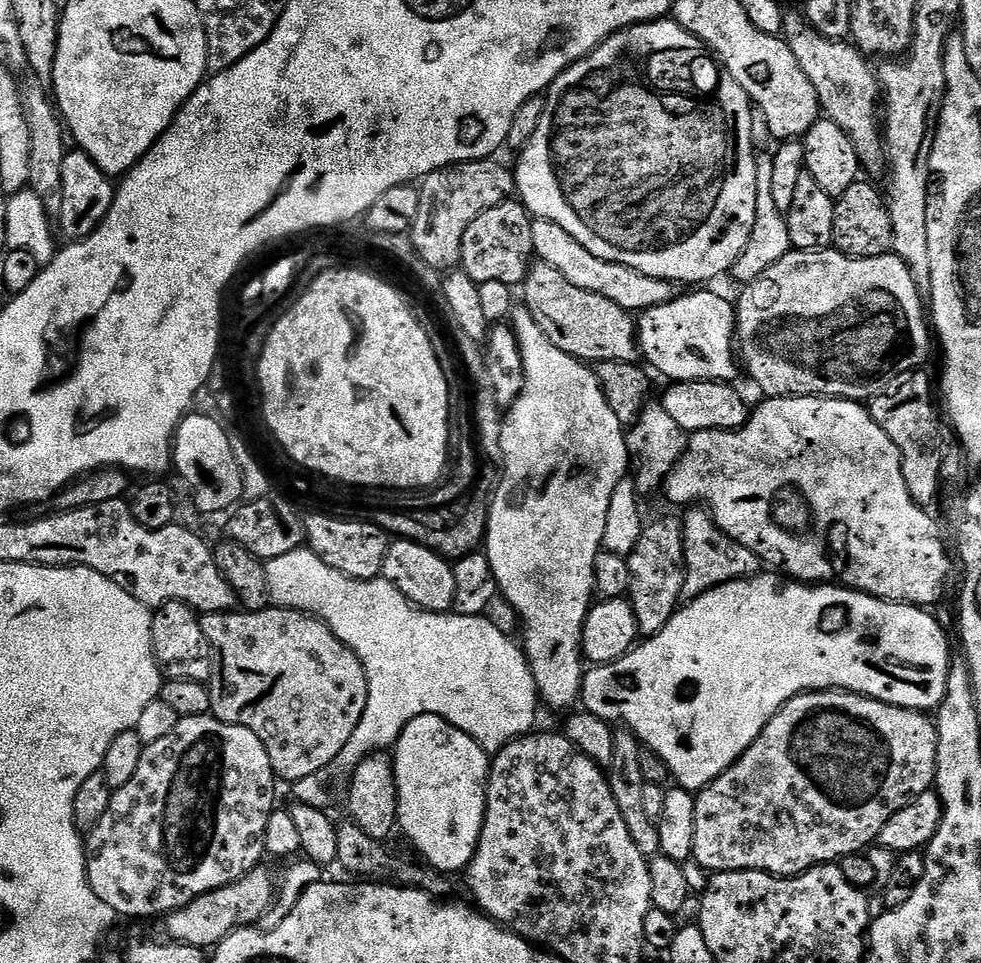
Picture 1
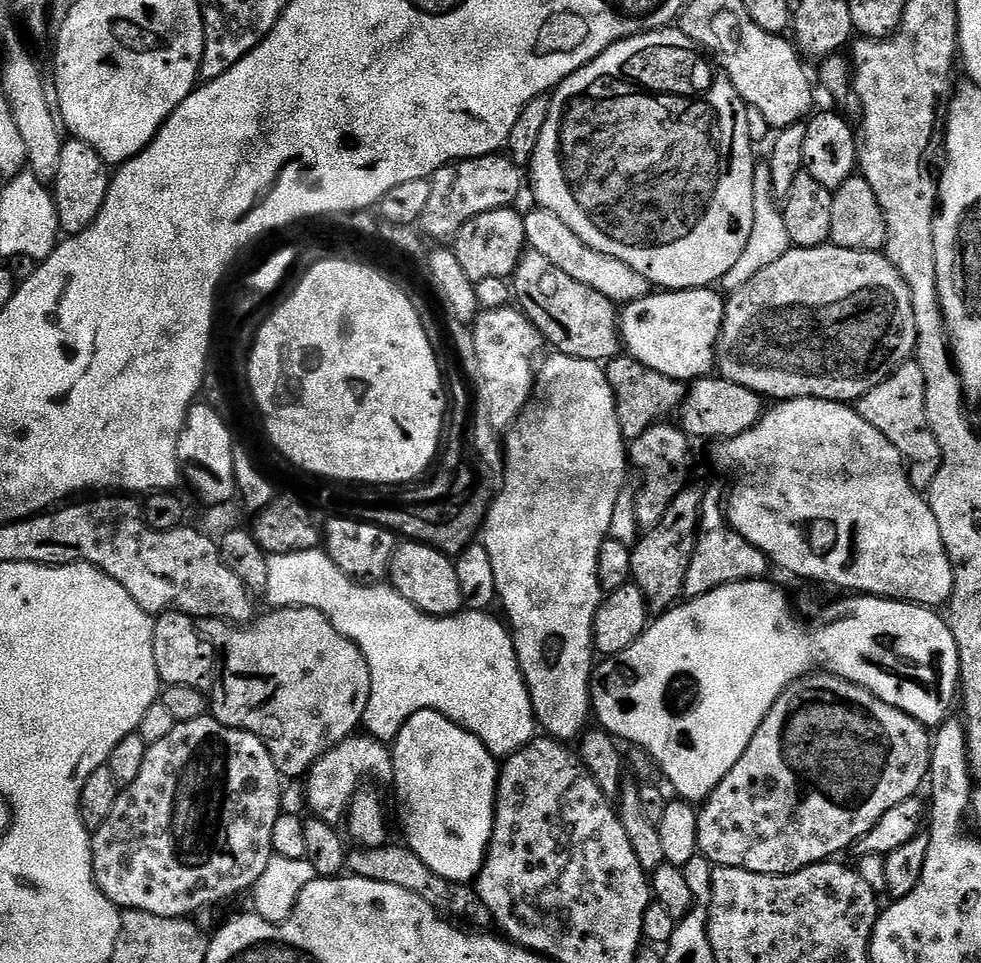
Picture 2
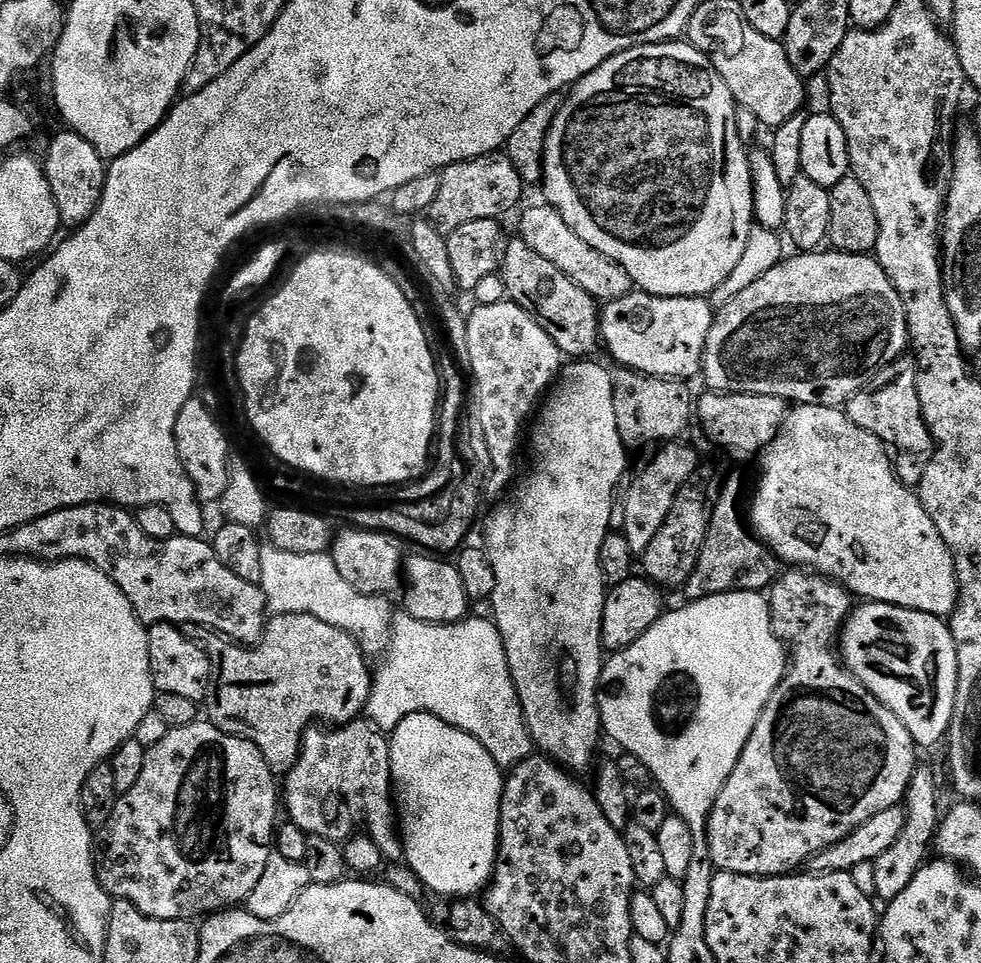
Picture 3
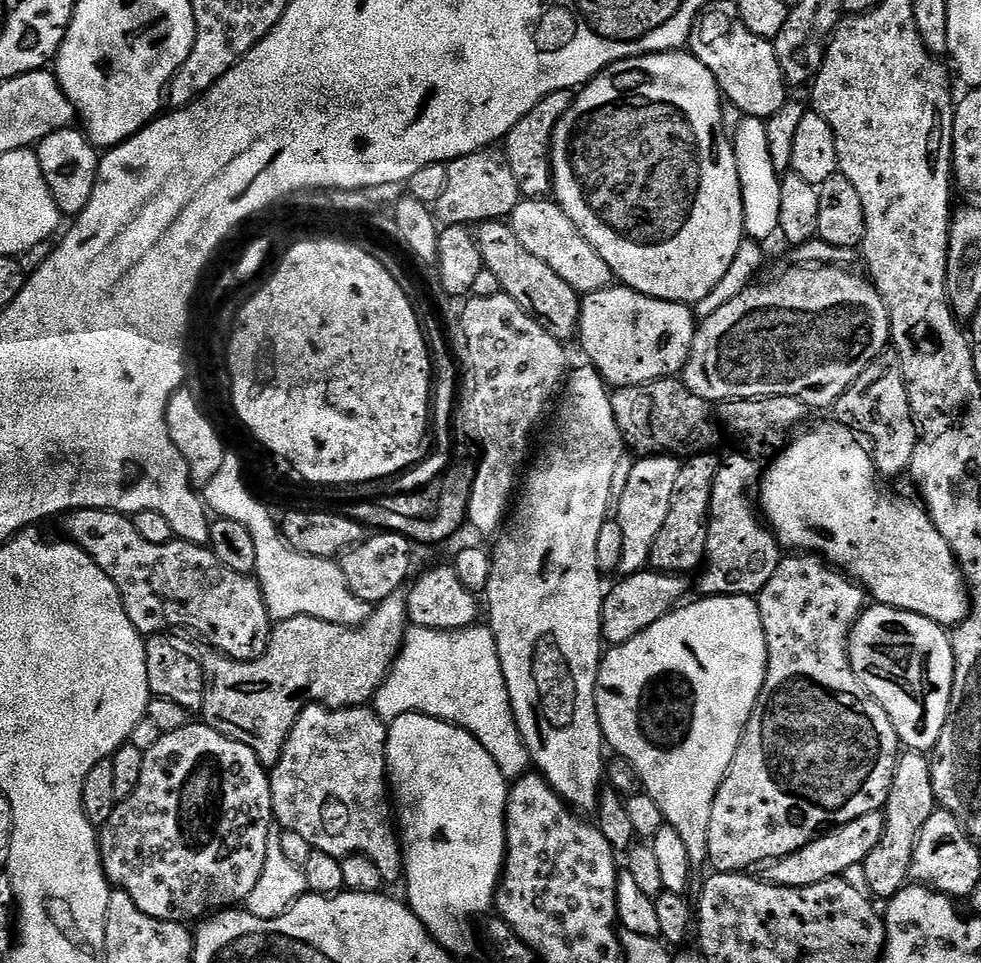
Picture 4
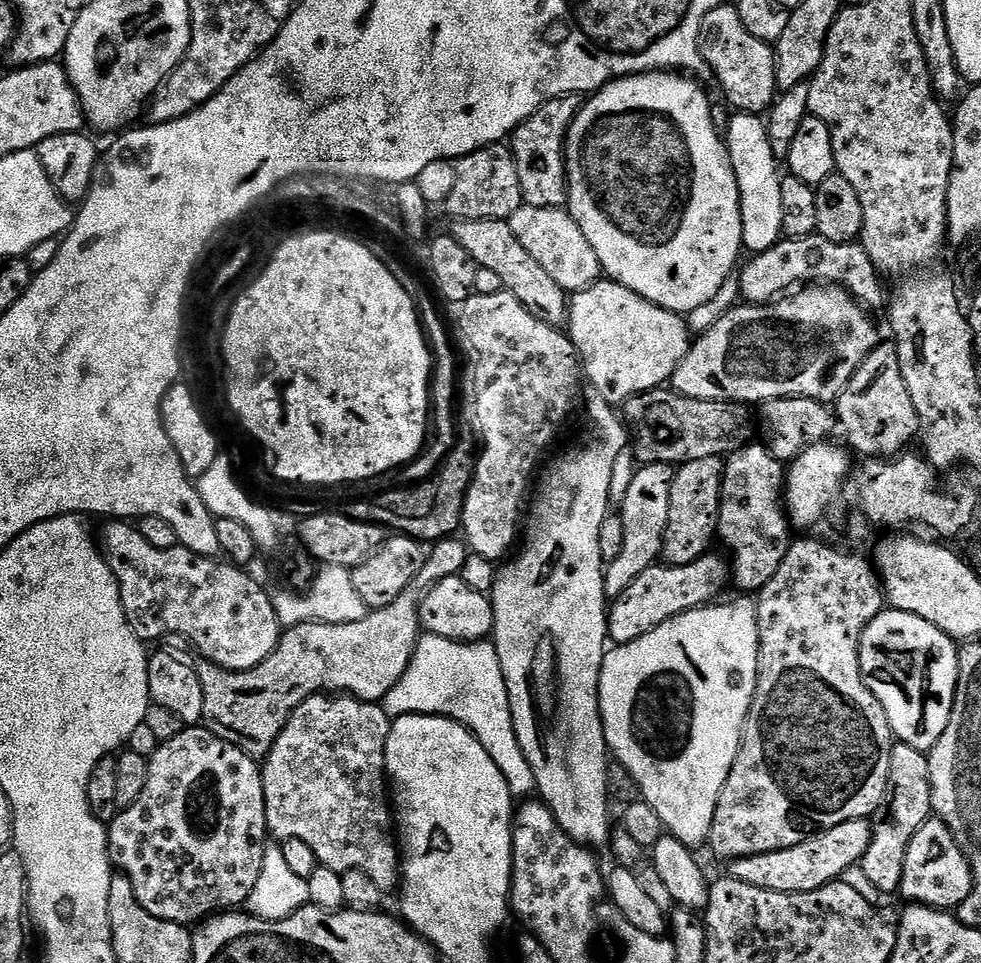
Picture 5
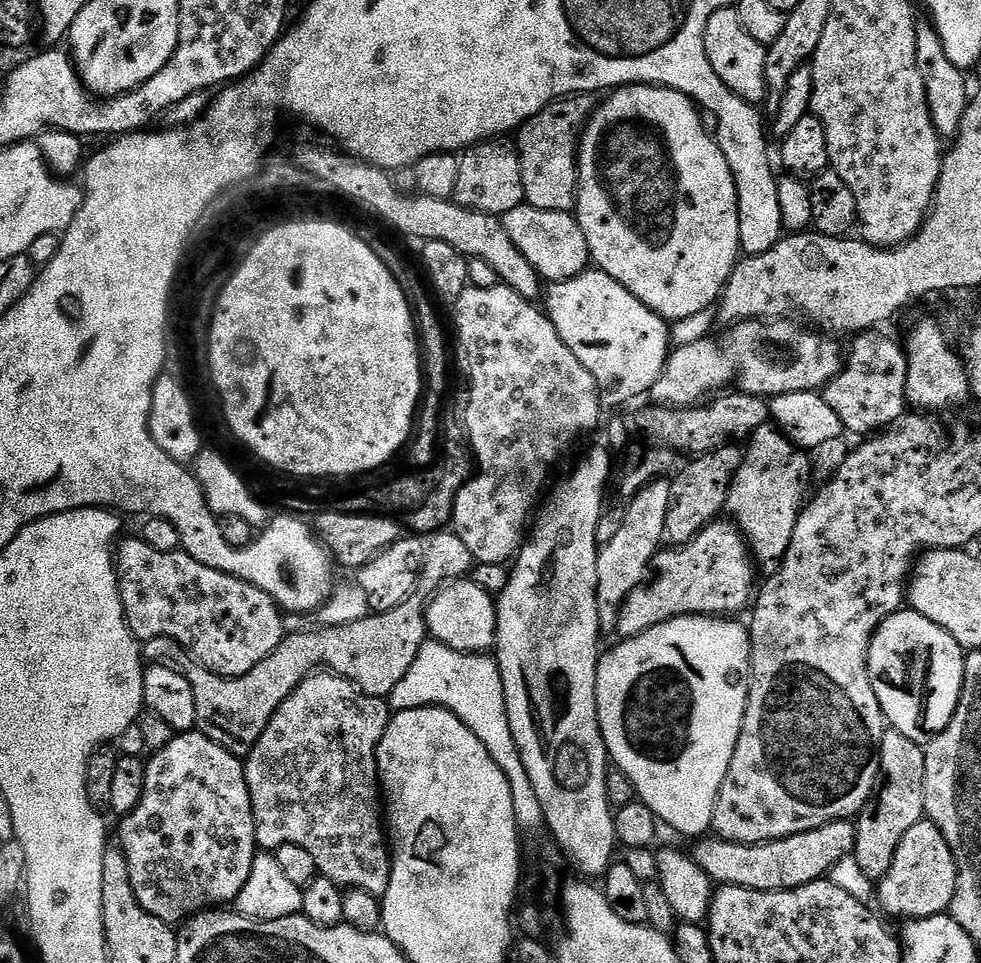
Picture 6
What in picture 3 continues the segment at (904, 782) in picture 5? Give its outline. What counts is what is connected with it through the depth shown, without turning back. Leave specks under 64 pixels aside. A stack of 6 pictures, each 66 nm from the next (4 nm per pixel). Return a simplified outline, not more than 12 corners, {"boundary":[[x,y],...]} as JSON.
{"boundary":[[917,767],[906,826],[874,866],[881,901],[898,898],[930,856],[942,808],[936,778]]}

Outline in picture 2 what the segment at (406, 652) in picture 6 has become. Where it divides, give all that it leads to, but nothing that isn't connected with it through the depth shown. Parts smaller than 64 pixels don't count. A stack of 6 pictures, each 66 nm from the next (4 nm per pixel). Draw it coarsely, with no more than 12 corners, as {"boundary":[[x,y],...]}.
{"boundary":[[313,608],[200,620],[210,715],[303,777],[363,725],[370,666]]}

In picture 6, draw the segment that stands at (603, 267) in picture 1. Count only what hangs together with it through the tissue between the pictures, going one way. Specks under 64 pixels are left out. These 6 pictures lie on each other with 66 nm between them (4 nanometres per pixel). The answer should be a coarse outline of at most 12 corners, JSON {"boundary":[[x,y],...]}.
{"boundary":[[525,202],[502,219],[510,242],[545,281],[589,267],[572,212]]}

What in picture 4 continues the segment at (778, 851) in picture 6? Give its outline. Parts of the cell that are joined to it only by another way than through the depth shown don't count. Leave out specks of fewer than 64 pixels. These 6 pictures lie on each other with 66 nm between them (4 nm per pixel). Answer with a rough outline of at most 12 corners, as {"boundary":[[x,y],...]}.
{"boundary":[[883,811],[862,814],[771,861],[770,884],[843,877],[882,842]]}

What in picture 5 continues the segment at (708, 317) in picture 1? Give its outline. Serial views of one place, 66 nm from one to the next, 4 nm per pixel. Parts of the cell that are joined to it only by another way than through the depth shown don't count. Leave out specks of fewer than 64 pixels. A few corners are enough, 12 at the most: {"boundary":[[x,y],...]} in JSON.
{"boundary":[[607,278],[571,297],[566,332],[613,406],[667,385],[683,315]]}

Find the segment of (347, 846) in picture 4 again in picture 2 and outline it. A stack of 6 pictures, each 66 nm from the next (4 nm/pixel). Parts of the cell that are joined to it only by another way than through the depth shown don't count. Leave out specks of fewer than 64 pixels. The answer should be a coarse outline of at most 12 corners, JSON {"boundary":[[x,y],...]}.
{"boundary":[[353,734],[306,773],[308,808],[333,826],[367,776],[391,773],[389,745]]}

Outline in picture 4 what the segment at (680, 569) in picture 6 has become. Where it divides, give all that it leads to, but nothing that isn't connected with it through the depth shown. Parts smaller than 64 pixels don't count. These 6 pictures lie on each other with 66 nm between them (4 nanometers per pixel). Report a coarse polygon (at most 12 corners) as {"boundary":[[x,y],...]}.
{"boundary":[[635,572],[607,589],[601,637],[630,642],[685,599],[683,575]]}

